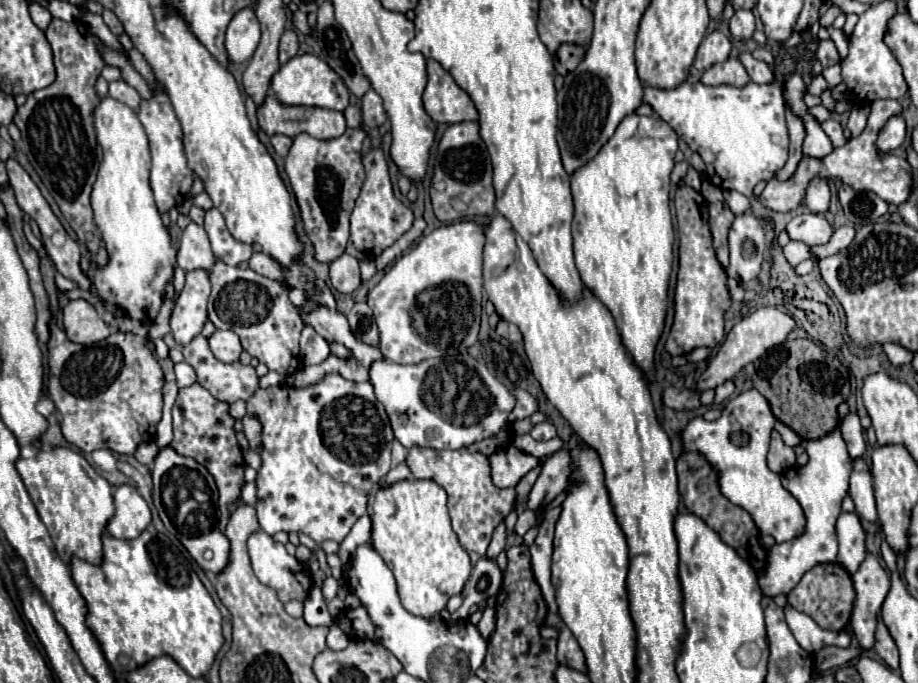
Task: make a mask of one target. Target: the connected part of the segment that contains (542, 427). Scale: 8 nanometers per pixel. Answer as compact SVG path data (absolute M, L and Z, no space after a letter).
M538 423L538 425L532 427L530 435L532 435L532 439L536 439L536 441L548 441L548 439L556 437L556 427L550 425L550 423Z

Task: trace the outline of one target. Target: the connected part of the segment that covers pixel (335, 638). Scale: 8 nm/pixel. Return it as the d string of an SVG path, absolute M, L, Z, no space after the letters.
M332 625L326 637L326 647L332 651L340 651L340 649L346 649L348 643L350 643L350 637L338 625Z

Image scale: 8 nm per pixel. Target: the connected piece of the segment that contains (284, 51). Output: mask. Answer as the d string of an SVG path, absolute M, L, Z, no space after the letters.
M288 29L288 31L284 31L284 35L280 39L280 65L284 65L296 53L298 53L298 37L292 29Z

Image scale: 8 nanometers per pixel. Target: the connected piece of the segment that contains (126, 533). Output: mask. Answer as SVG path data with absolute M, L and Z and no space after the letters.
M132 485L114 489L114 505L116 513L108 523L108 533L116 539L136 539L152 521L148 503Z

